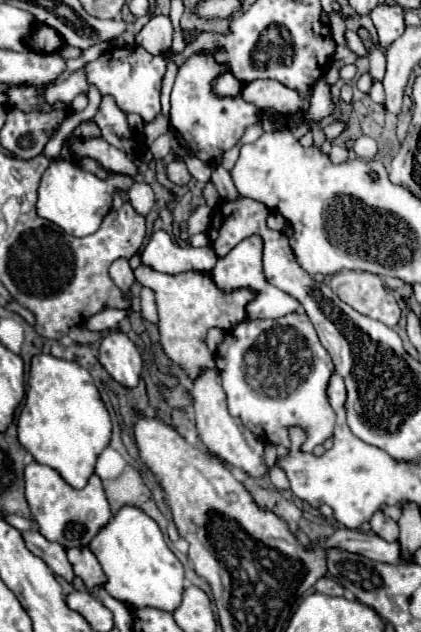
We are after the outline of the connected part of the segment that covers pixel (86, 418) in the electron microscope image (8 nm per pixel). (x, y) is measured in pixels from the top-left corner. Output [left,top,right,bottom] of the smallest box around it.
[17,354,111,488]

